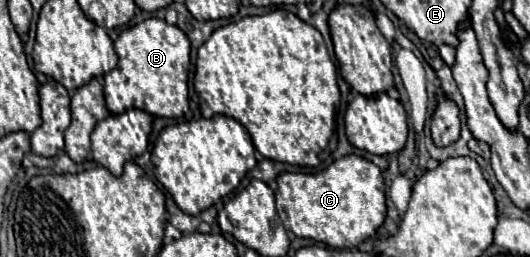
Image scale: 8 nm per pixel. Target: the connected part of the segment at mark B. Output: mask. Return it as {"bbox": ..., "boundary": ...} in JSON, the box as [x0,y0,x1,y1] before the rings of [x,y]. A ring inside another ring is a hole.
{"bbox":[105,17,189,117],"boundary":[[[151,17],[125,29],[113,43],[119,63],[105,75],[105,101],[113,115],[127,109],[143,109],[157,117],[181,117],[189,109],[187,73],[189,39],[177,27]]]}

